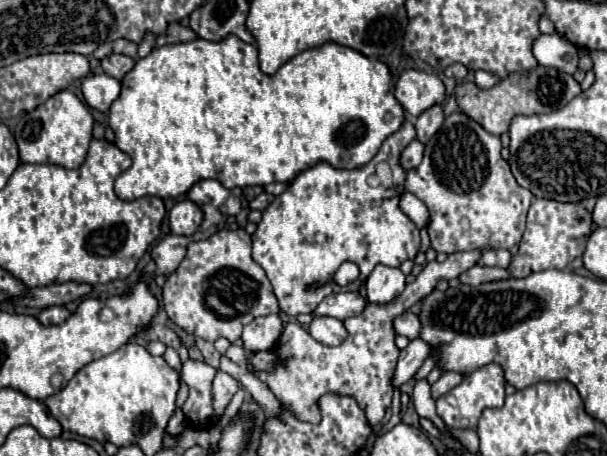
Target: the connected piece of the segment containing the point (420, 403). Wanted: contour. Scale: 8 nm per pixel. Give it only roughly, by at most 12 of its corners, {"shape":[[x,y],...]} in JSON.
{"shape":[[428,379],[416,381],[412,399],[416,413],[430,419],[440,431],[444,421],[436,415]]}

